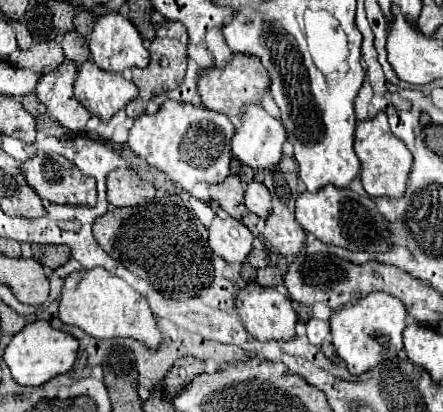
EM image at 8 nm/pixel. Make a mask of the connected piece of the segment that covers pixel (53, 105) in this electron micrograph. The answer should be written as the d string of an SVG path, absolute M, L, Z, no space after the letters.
M62 62L56 70L40 76L34 94L46 106L48 114L64 128L72 132L82 132L90 118L90 112L74 98L74 74L76 64Z

